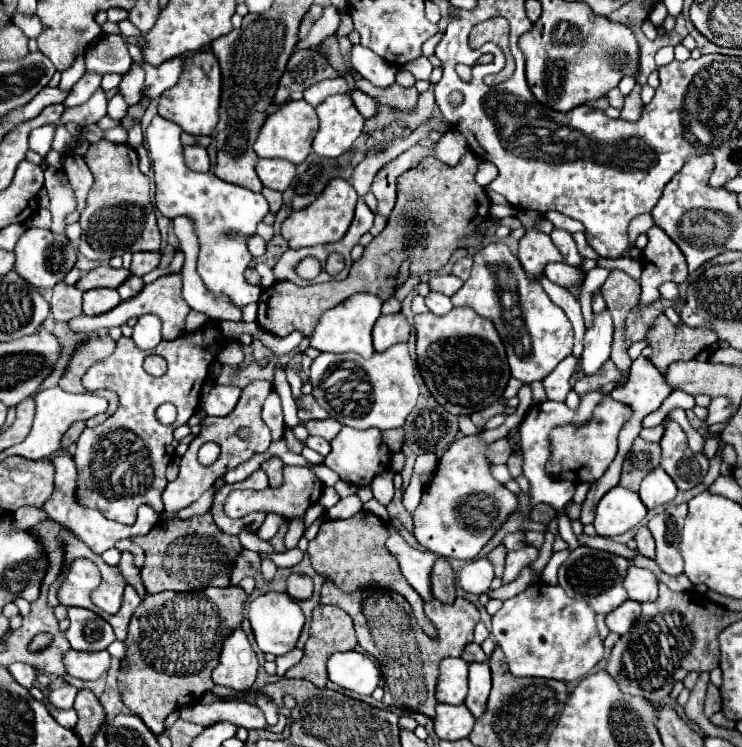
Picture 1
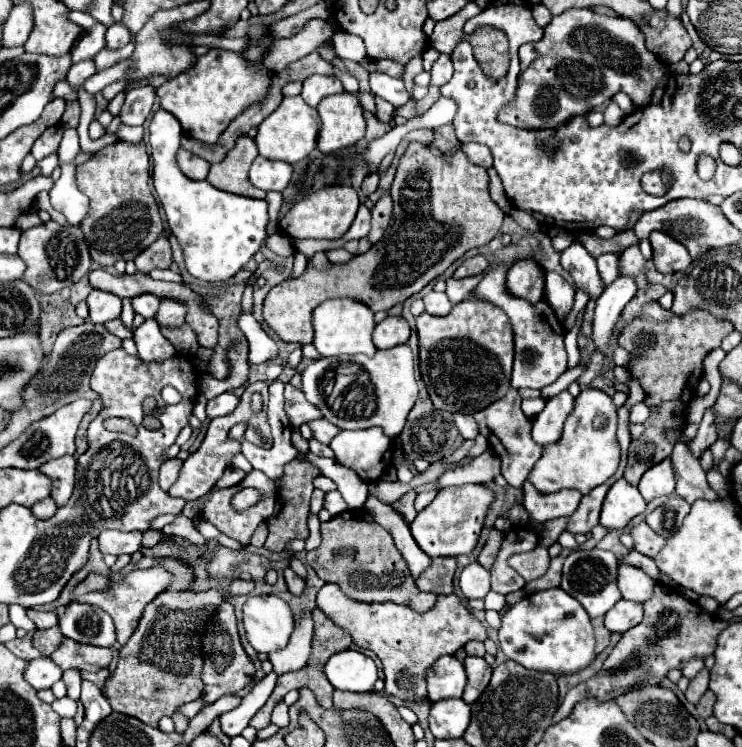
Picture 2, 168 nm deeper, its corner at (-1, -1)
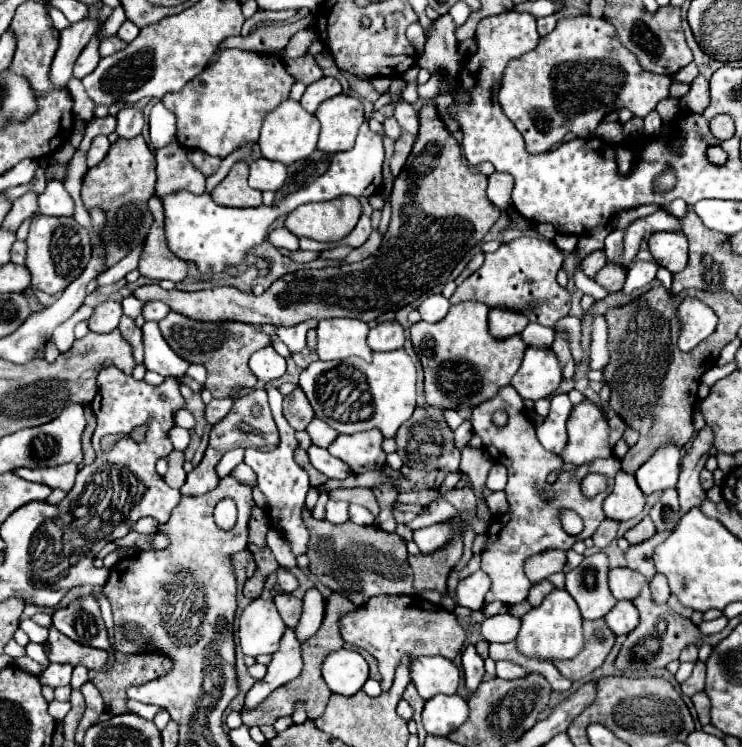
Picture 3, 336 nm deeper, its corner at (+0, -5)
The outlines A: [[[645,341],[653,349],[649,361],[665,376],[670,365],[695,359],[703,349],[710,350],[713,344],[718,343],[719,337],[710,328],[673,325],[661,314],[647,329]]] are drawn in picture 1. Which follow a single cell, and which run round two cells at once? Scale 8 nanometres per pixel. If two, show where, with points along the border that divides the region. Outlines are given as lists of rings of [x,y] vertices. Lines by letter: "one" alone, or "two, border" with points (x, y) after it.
A: one

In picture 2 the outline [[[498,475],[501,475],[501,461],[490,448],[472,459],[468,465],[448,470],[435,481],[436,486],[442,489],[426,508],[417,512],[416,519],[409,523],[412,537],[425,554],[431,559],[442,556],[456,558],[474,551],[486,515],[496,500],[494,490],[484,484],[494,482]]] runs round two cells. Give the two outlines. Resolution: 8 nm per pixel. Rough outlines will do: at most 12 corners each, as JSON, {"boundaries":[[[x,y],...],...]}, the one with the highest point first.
{"boundaries":[[[490,449],[468,465],[448,470],[438,488],[490,484],[501,461]],[[444,487],[409,523],[431,559],[470,554],[494,490]]]}

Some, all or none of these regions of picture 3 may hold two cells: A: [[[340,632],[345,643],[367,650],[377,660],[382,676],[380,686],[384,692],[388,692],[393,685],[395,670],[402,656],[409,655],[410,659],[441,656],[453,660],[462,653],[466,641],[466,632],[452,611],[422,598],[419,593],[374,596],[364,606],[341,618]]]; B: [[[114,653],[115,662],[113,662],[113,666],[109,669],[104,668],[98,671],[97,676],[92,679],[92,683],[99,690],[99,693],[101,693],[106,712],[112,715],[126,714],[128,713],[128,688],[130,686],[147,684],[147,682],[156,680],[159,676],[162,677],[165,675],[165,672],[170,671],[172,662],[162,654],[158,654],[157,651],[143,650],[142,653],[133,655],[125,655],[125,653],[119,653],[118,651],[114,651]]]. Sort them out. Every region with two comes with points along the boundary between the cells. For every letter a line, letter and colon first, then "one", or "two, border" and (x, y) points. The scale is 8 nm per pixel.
A: one
B: one

